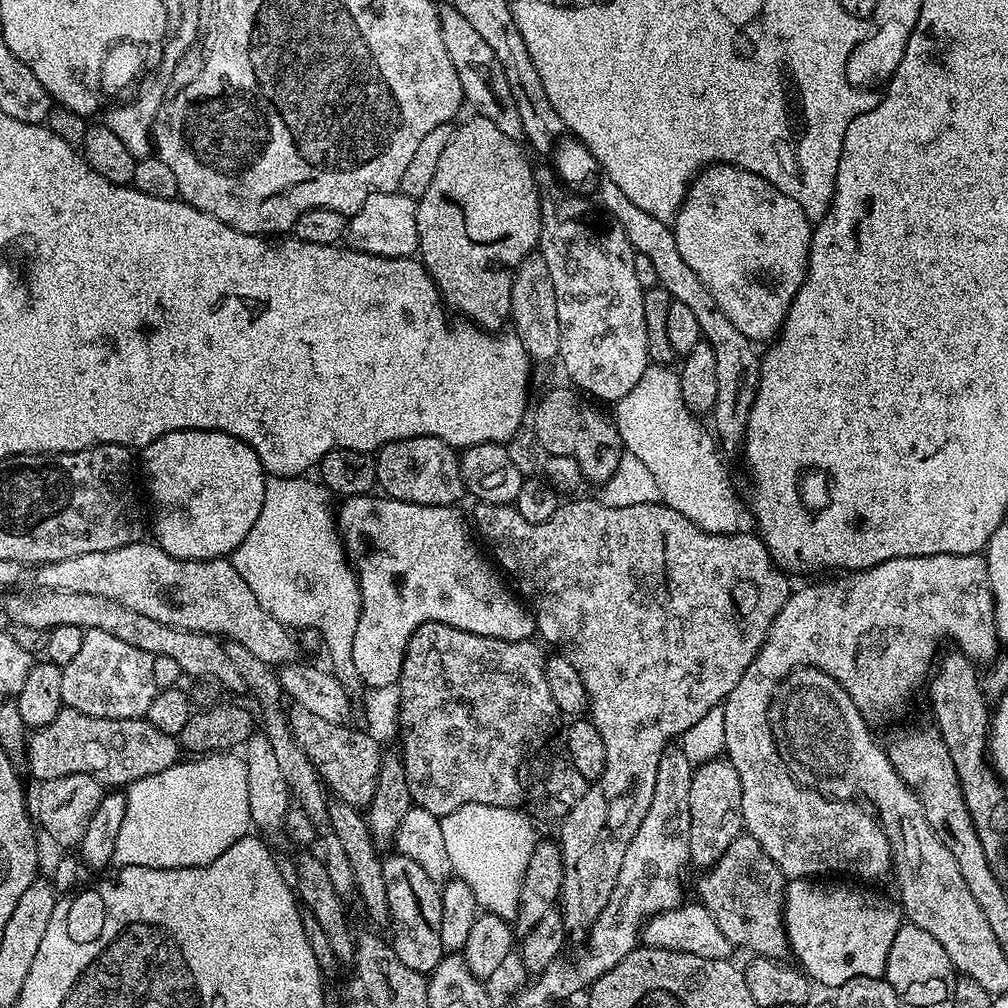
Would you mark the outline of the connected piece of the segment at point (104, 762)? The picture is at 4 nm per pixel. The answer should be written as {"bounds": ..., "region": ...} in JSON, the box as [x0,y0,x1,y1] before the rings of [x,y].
{"bounds":[26,707,181,786],"region":[[[66,707],[60,709],[54,722],[35,729],[26,740],[26,768],[27,771],[32,771],[36,782],[66,778],[66,774],[98,774],[105,785],[127,786],[142,778],[150,778],[150,774],[162,774],[162,770],[177,764],[181,756],[179,739],[162,734],[162,730],[158,730],[158,726],[154,726],[146,718],[94,718],[90,714],[82,714]]]}

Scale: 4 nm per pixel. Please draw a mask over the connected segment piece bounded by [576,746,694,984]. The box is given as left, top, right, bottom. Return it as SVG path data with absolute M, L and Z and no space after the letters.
M669 746L664 749L662 762L658 762L658 778L654 782L654 799L650 802L650 810L646 810L646 818L642 818L642 826L638 826L638 834L630 842L630 850L626 850L622 858L622 870L618 870L618 886L614 886L614 894L610 894L610 902L606 910L598 916L590 929L588 953L579 959L584 964L580 972L576 972L576 980L588 980L591 984L606 970L614 970L626 954L630 954L642 940L642 929L651 916L660 912L674 910L685 903L684 875L690 871L690 786L694 771L694 761L686 758L683 747Z

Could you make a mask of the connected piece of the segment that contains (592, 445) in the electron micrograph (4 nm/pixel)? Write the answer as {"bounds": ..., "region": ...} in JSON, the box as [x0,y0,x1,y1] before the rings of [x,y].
{"bounds":[532,388,624,484],"region":[[[556,388],[550,391],[532,414],[534,430],[539,444],[548,456],[574,458],[581,468],[583,477],[590,483],[603,484],[613,476],[624,455],[621,436],[616,421],[604,414],[593,401],[577,389]]]}

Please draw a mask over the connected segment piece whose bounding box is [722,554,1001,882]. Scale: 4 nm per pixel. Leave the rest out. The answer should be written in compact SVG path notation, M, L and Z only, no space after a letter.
M934 554L933 556L894 558L890 562L882 562L873 568L856 570L845 576L848 576L845 580L832 580L829 584L812 584L809 588L798 589L797 592L795 589L789 595L788 601L784 603L782 610L774 618L774 622L754 658L754 662L750 662L746 674L742 674L742 679L738 682L738 686L734 686L734 690L730 690L727 700L722 705L724 721L726 722L726 742L724 743L726 759L732 764L734 770L738 772L738 778L741 779L743 827L746 829L747 835L755 838L760 849L779 866L782 874L786 878L793 880L828 878L831 877L828 876L831 872L841 872L844 875L841 877L844 878L855 878L860 882L876 882L872 880L880 880L884 875L889 875L892 872L892 851L884 829L880 827L879 819L874 818L873 813L867 807L864 807L865 809L859 808L856 805L859 803L852 800L830 800L827 796L812 792L808 788L803 788L801 784L796 783L793 776L786 770L786 766L776 749L776 740L772 736L772 727L768 721L768 711L772 705L772 696L776 692L777 683L785 680L796 668L817 668L830 678L834 678L844 687L846 694L850 694L854 706L858 706L858 710L863 714L865 720L875 722L875 720L882 719L887 712L892 712L906 703L920 687L920 691L925 687L926 681L933 671L934 661L941 651L940 643L943 640L953 640L956 643L953 645L973 662L981 662L980 660L991 662L996 659L1001 651L1000 639L996 636L996 613L992 611L992 594L988 591L987 586L988 561L983 555Z

